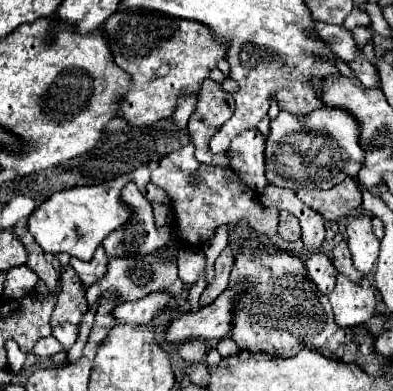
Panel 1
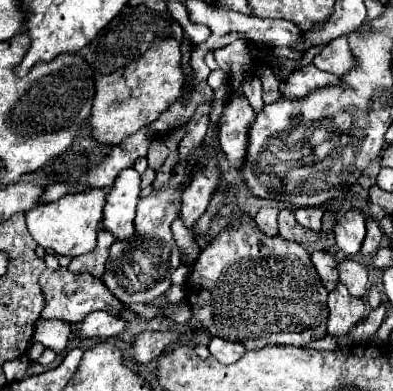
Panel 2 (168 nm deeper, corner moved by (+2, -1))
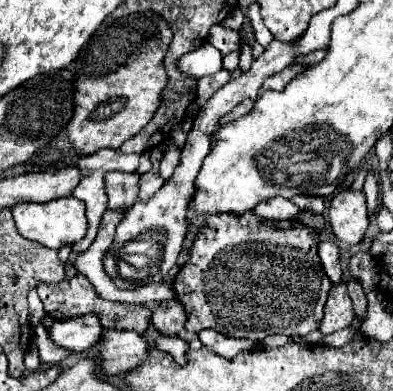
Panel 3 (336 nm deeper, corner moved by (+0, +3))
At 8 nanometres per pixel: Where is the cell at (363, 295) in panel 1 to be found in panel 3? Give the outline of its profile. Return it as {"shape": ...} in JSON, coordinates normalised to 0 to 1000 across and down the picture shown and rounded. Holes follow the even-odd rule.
{"shape":[[[878,724],[847,729],[837,744],[837,760],[832,760],[832,775],[827,775],[827,811],[812,826],[812,847],[822,857],[852,852],[863,841],[888,836],[898,826],[898,816],[903,816],[903,801],[898,801]]]}

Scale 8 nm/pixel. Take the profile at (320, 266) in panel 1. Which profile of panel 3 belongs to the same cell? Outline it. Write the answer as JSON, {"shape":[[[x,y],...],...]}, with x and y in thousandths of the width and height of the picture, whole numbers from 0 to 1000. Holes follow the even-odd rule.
{"shape":[[[817,616],[812,621],[812,657],[822,673],[822,688],[847,729],[868,719],[868,678],[863,678],[863,632],[852,616]]]}

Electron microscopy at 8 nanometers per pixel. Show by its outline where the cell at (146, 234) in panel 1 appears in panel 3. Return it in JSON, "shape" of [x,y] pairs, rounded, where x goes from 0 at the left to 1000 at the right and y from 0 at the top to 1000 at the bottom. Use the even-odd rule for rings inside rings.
{"shape":[[[277,437],[267,458],[267,488],[282,535],[323,535],[344,519],[354,494],[354,442]]]}

